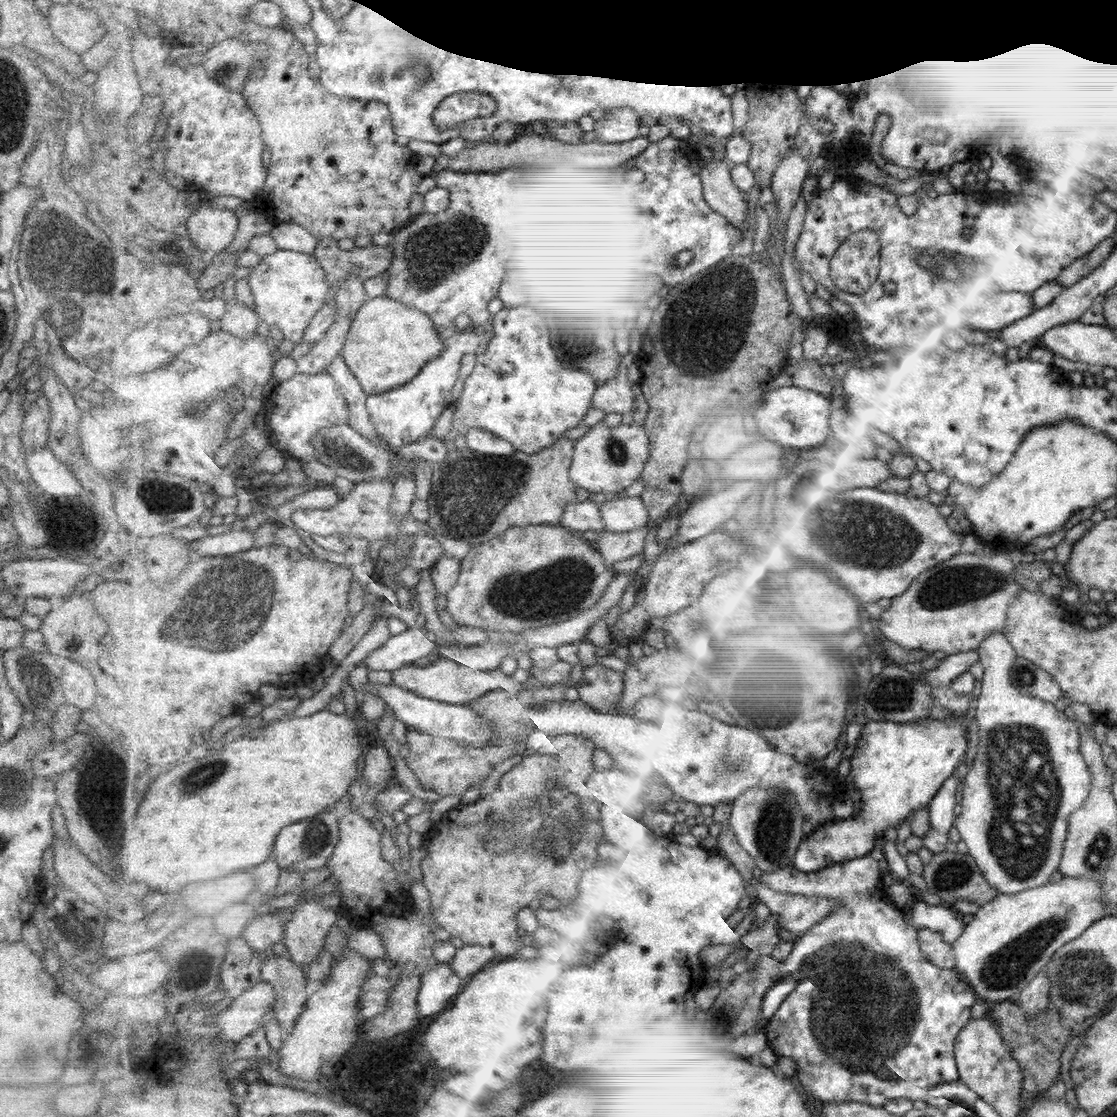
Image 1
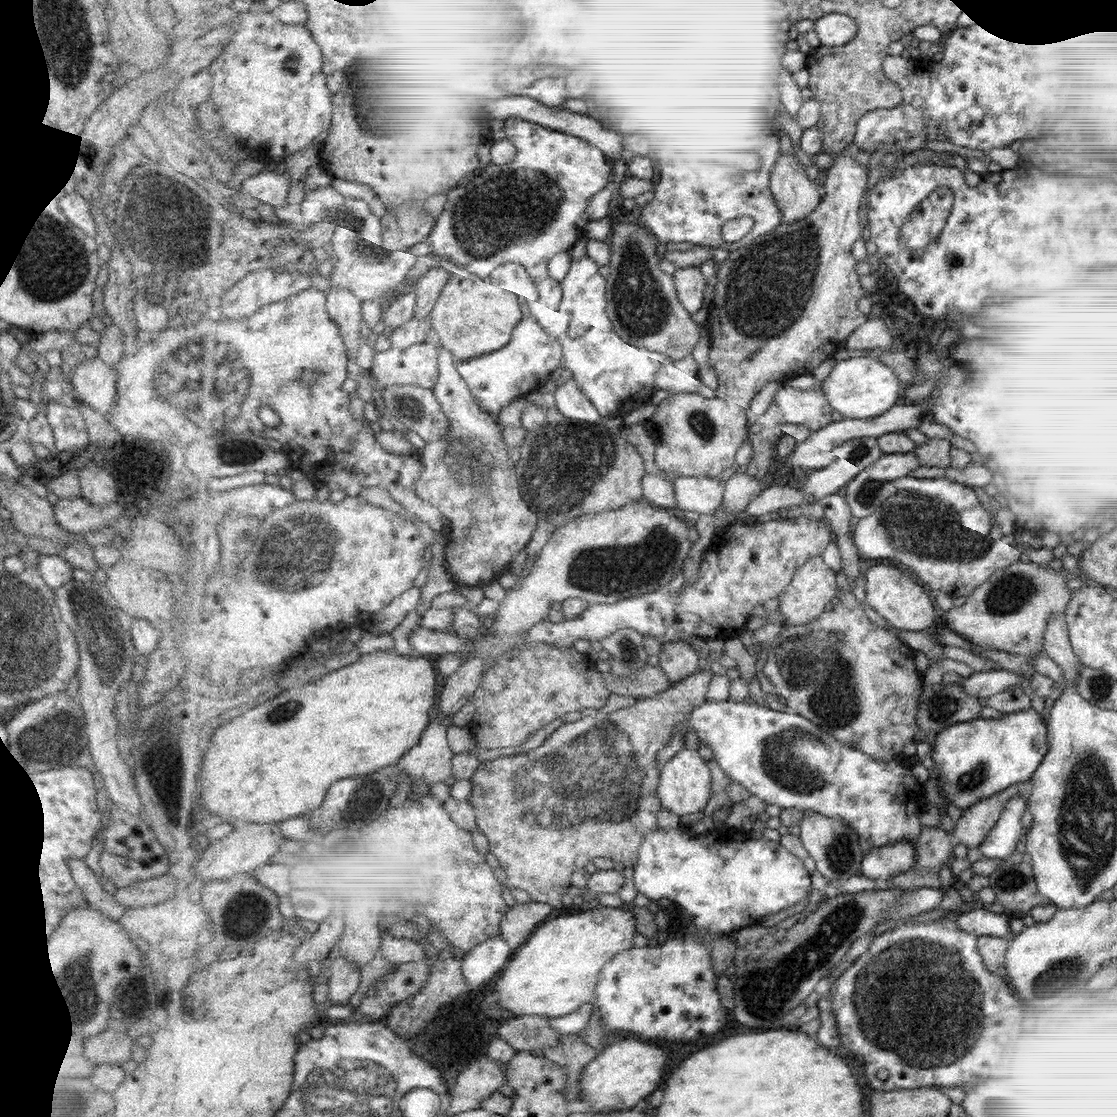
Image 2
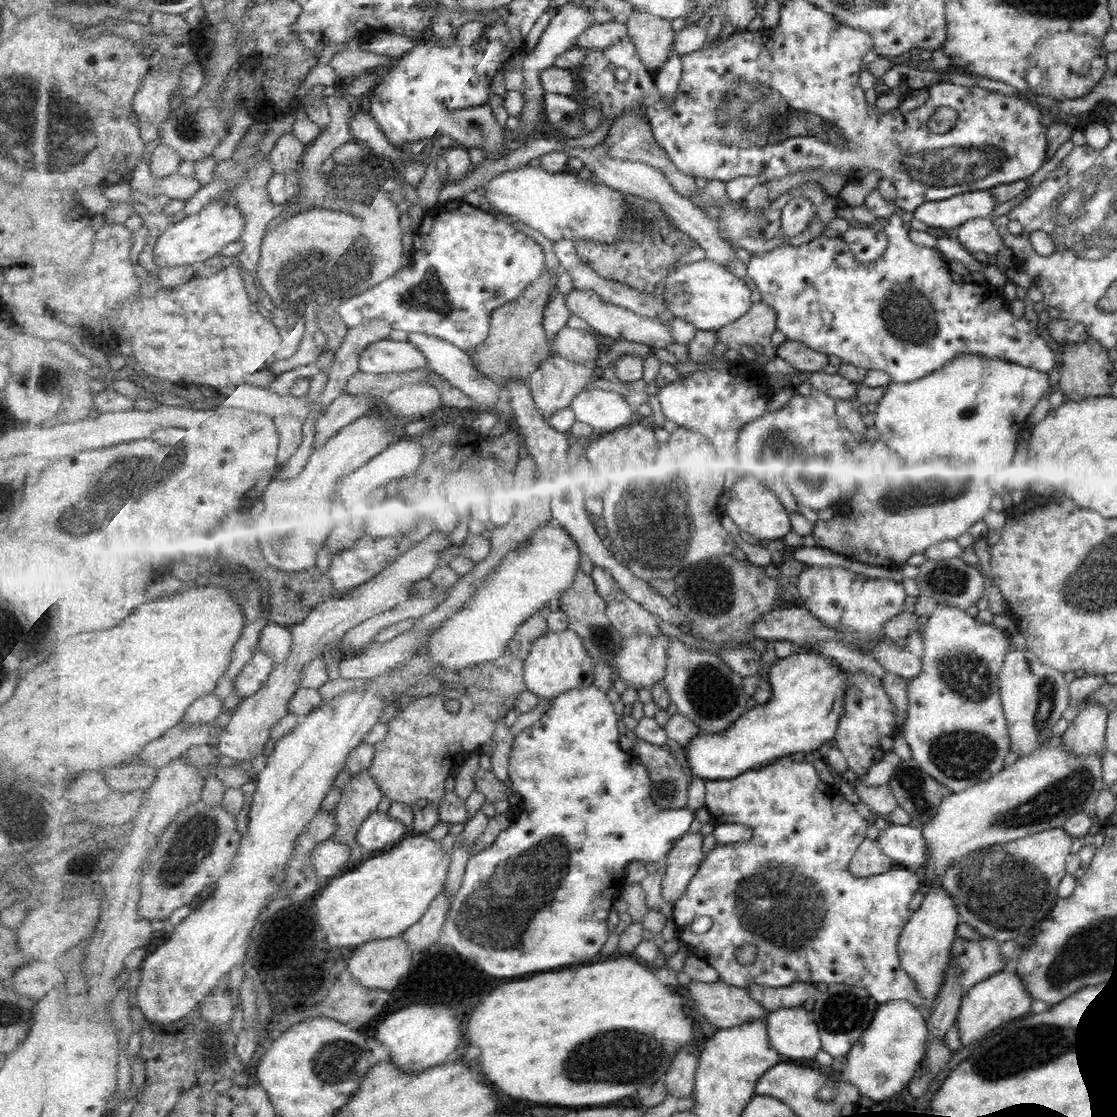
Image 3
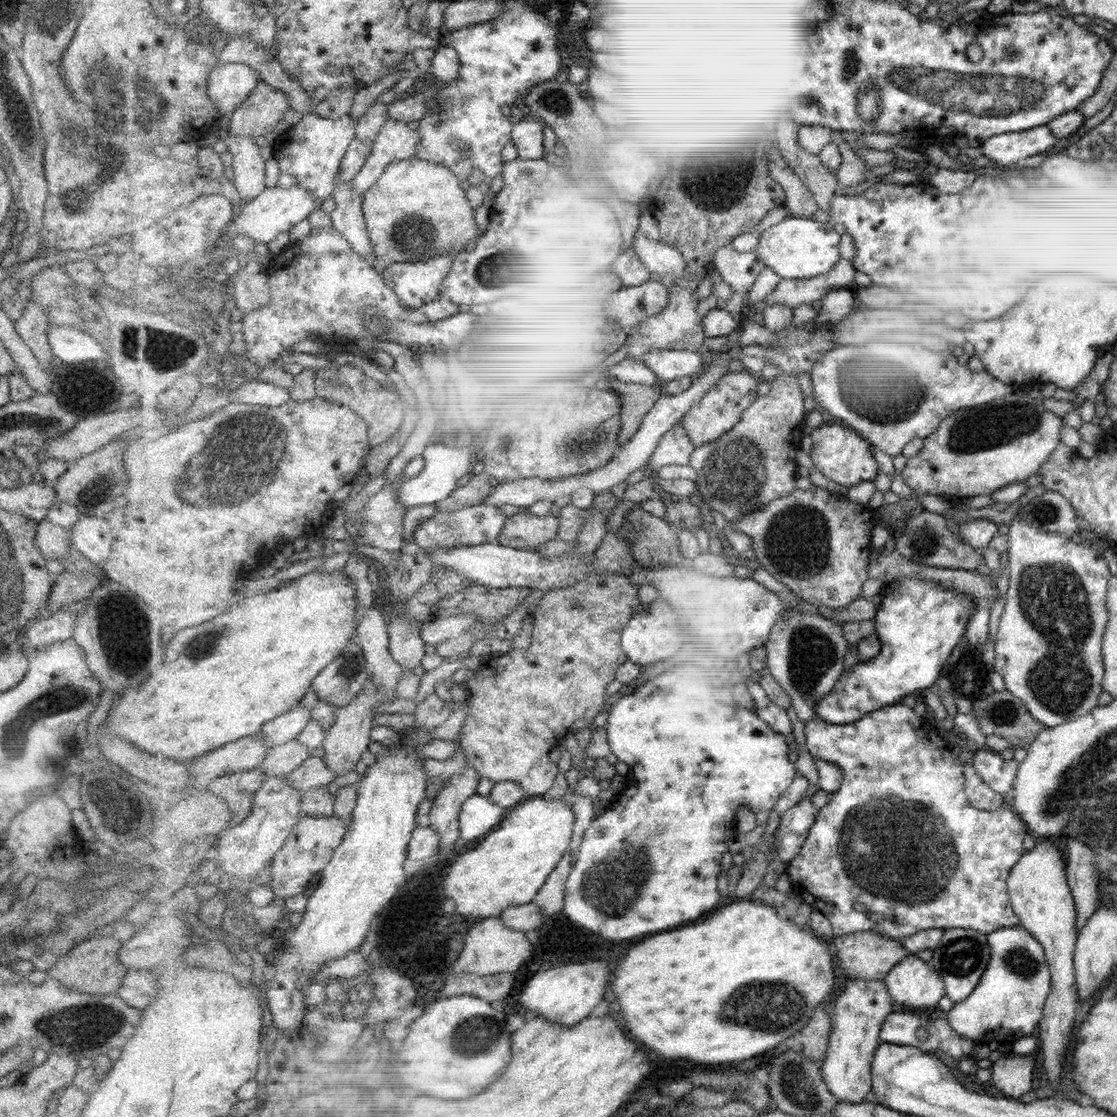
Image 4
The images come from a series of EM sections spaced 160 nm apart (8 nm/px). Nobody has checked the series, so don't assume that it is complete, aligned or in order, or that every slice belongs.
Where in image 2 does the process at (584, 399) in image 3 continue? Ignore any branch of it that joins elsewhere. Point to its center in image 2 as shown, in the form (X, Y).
(704, 496)

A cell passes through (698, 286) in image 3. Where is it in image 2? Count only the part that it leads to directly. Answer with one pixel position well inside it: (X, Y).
(859, 389)

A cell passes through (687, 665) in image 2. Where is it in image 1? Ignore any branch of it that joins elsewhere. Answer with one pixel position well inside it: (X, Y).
(601, 687)

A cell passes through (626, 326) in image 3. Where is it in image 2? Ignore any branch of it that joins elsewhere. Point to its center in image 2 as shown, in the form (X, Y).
(672, 377)

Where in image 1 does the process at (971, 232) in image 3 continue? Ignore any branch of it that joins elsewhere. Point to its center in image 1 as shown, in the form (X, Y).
(1093, 345)

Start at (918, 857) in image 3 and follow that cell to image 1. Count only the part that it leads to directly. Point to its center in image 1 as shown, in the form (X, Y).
(941, 919)

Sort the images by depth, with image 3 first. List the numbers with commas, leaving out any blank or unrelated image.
3, 4, 1, 2

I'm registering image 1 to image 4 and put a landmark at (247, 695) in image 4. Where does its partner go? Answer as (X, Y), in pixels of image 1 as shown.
(218, 841)

